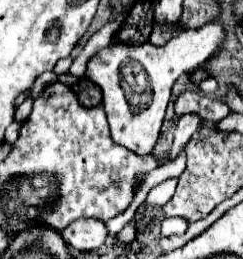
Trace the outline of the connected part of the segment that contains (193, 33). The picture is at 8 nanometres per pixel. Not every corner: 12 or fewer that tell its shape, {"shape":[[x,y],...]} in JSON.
{"shape":[[221,23],[167,45],[111,41],[83,79],[111,137],[149,155],[185,71],[223,47]]}

